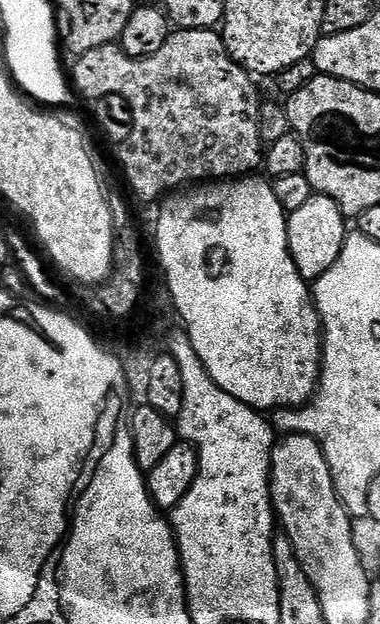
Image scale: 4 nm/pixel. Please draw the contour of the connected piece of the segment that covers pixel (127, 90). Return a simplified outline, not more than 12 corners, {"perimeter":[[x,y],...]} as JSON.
{"perimeter":[[218,30],[89,49],[133,113],[128,185],[162,200],[247,177],[261,98]]}

